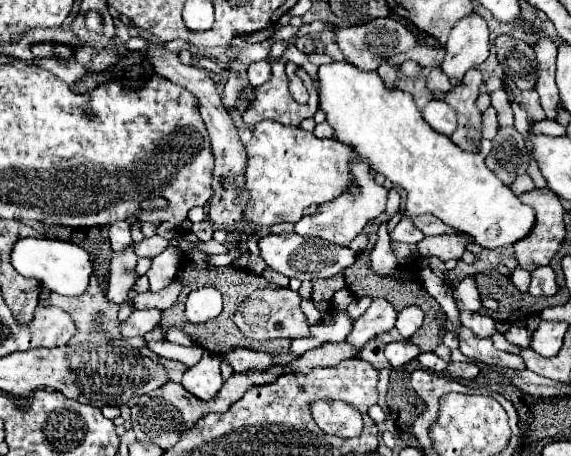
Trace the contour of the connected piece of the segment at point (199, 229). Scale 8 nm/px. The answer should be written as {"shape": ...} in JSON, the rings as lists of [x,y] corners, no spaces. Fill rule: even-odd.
{"shape":[[[203,220],[203,222],[199,222],[199,224],[193,224],[191,232],[193,232],[199,240],[211,240],[213,228],[211,228],[211,224],[209,224],[207,220]]]}

